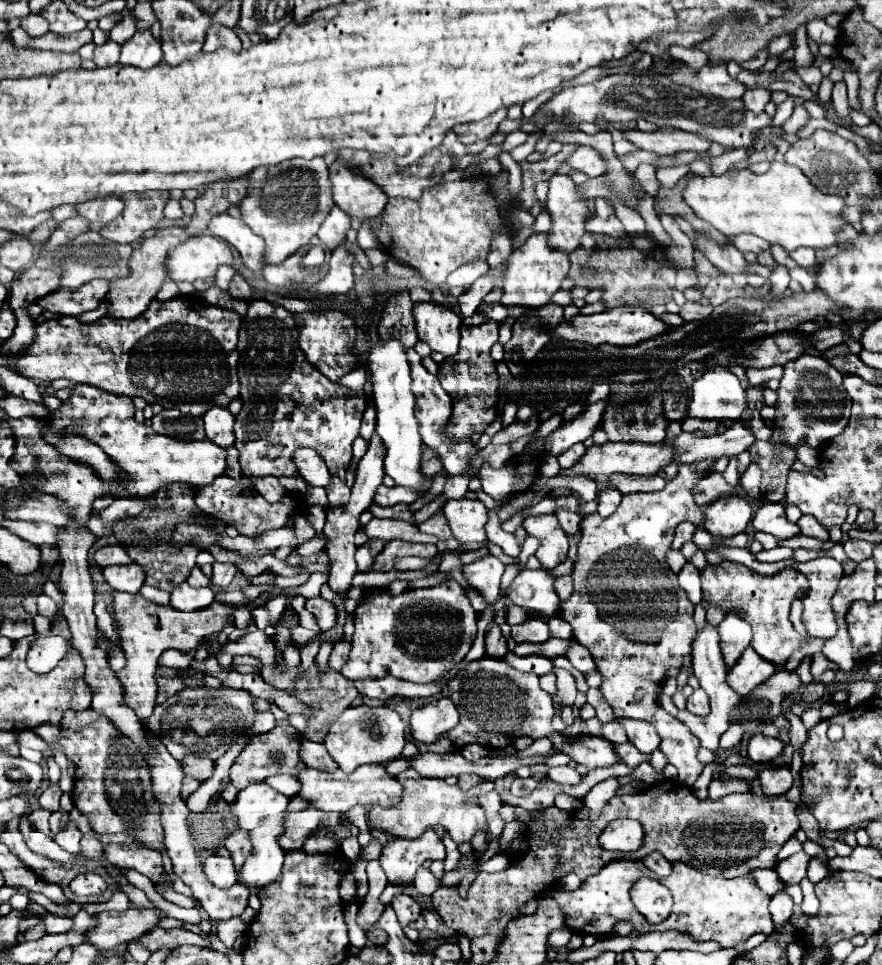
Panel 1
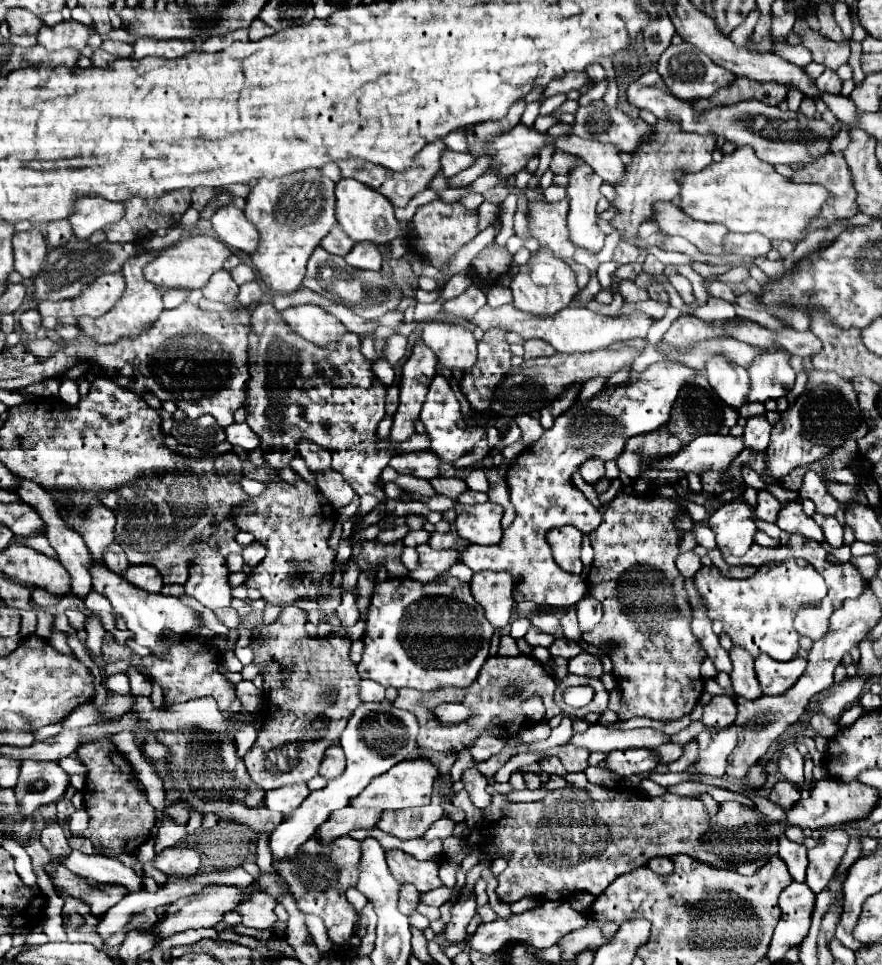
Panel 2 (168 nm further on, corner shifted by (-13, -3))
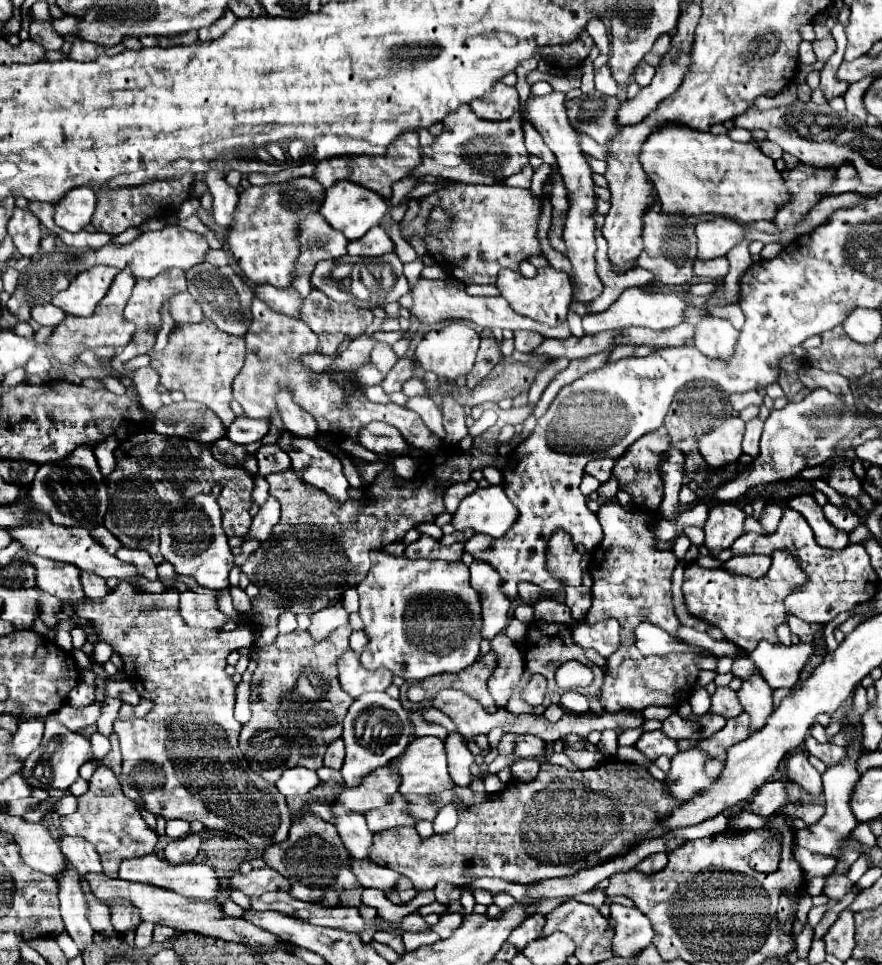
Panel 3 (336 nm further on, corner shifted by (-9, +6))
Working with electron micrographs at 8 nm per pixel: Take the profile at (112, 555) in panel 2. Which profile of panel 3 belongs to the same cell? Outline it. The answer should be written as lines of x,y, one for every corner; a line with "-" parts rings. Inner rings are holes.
99,526
99,528
93,528
91,530
91,536
99,542
99,544
103,544
111,554
115,554
119,548
121,548
121,542
105,528
105,526

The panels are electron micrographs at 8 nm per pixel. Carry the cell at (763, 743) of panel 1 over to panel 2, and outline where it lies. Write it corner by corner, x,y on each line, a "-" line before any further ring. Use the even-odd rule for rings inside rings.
793,743
781,751
781,755
777,759
777,767
787,781
803,783
803,757

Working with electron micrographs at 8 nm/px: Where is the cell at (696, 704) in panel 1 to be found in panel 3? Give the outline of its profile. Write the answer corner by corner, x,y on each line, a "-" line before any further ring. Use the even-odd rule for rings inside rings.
729,686
717,688
715,694
711,696
710,712
723,714
725,718
735,718
743,712
743,706
739,704
737,692
733,692

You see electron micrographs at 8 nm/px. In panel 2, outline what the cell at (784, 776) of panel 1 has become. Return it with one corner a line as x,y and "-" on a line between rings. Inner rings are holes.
777,781
775,785
773,785
773,789
771,789
771,795
769,795
769,799
773,801
773,803
777,803
779,807
783,807
783,809
789,809
791,805
795,805
797,801
799,801
799,787
797,785
791,785
789,781

